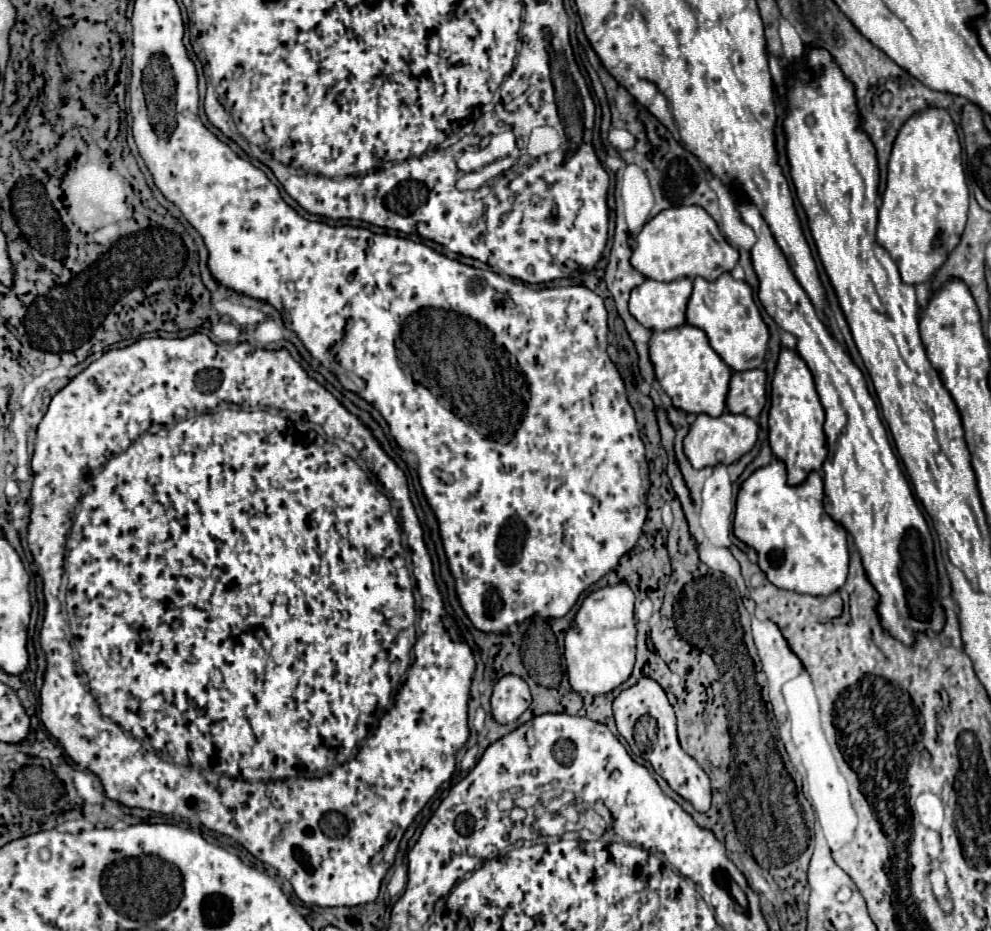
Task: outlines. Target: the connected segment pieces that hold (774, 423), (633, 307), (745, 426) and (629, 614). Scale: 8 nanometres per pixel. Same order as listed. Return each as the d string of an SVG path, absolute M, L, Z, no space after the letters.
M781 346L779 360L775 366L775 374L771 380L771 408L769 408L769 446L773 454L785 462L789 484L801 484L809 472L819 470L825 456L825 434L823 434L823 406L819 402L813 376L803 362L803 358L787 348Z
M679 278L673 282L645 280L633 288L629 312L647 330L671 330L685 324L685 308L693 282Z
M723 412L717 418L699 414L683 440L683 450L693 468L705 468L705 466L737 462L743 454L747 454L753 448L755 440L757 440L757 422L745 414Z
M627 584L607 586L589 594L565 636L567 676L573 692L581 696L603 696L629 680L635 666L635 596Z

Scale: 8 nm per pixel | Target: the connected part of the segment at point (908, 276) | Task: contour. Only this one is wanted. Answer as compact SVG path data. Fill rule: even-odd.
M921 110L921 114L913 114L909 122L901 126L901 134L897 134L893 152L889 158L887 172L887 188L883 194L883 204L879 208L879 224L877 224L877 242L891 254L897 262L901 278L907 284L919 284L933 278L935 270L947 260L949 252L961 240L965 222L967 222L967 206L969 206L969 190L965 184L965 172L961 164L961 144L947 110Z

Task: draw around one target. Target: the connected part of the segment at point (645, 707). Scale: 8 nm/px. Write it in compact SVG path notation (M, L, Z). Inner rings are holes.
M641 678L633 688L623 690L615 702L613 702L615 722L619 734L627 740L631 752L637 756L641 754L653 770L667 780L671 790L675 790L681 798L693 804L697 812L707 812L711 806L711 784L709 776L703 772L703 768L683 752L677 740L677 728L675 728L675 712L661 690L661 686L655 680Z

